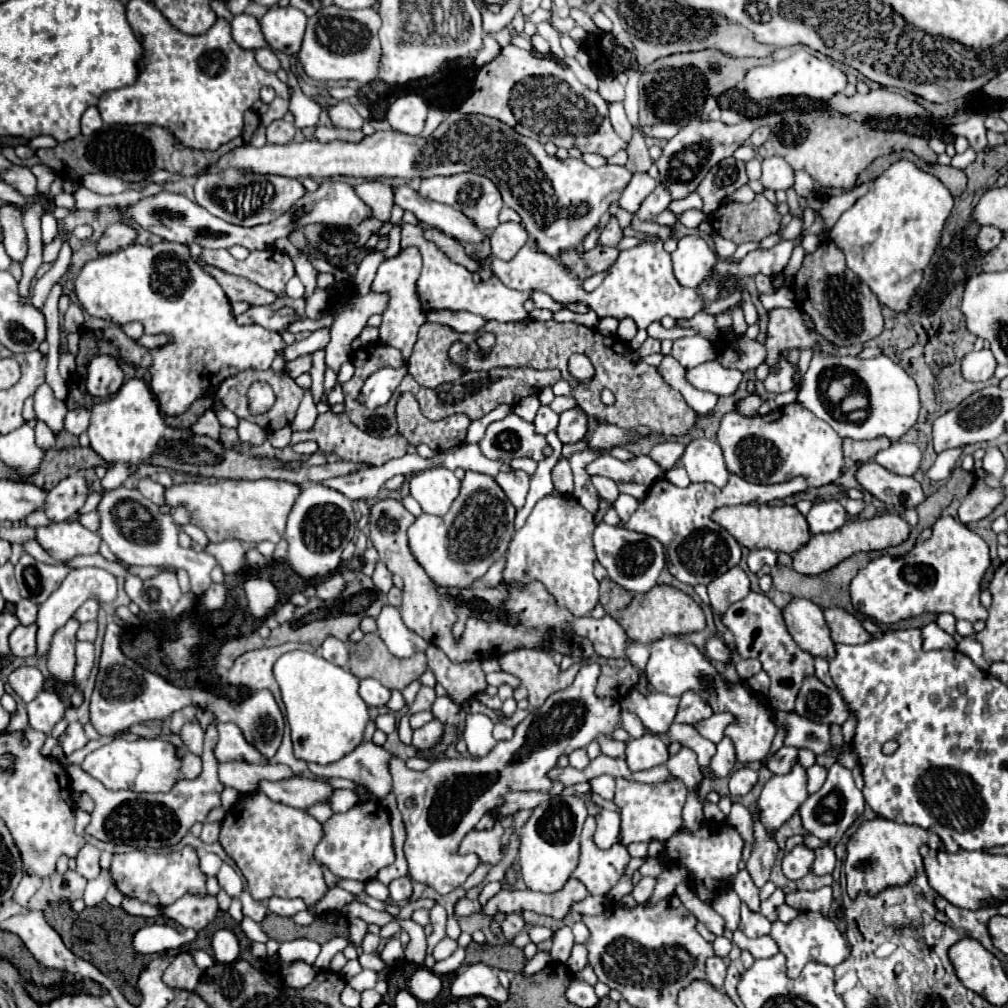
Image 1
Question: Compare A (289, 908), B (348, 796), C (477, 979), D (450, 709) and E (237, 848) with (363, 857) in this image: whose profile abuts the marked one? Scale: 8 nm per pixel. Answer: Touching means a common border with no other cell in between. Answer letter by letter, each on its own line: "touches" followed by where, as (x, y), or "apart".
A: apart
B: touches (347, 810)
C: apart
D: apart
E: touches (317, 844)

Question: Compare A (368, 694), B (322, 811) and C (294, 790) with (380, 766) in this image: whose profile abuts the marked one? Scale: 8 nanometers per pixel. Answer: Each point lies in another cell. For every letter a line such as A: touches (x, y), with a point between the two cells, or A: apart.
A: apart
B: apart
C: touches (319, 777)

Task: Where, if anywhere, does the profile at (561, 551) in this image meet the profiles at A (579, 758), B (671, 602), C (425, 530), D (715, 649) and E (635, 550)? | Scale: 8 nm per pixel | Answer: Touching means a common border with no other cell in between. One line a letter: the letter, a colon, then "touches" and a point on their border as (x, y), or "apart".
A: apart
B: touches (599, 592)
C: touches (508, 543)
D: apart
E: touches (593, 543)

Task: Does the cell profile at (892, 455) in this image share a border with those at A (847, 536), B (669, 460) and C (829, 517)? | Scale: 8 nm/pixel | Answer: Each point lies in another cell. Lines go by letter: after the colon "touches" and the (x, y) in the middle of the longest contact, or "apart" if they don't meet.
A: apart
B: apart
C: apart

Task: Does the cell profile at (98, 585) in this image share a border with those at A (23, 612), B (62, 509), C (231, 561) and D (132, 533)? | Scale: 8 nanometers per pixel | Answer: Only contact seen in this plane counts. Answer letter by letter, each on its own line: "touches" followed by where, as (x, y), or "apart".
A: touches (37, 614)
B: apart
C: apart
D: apart

